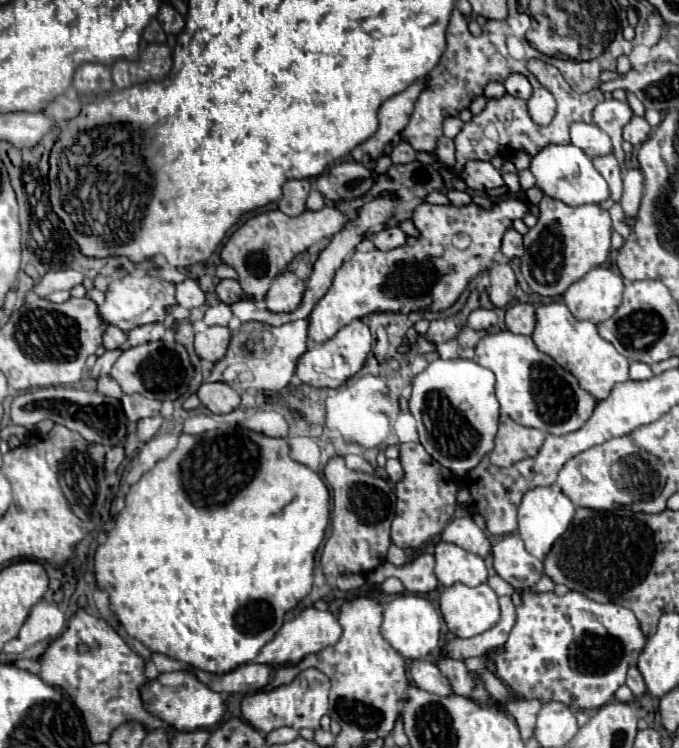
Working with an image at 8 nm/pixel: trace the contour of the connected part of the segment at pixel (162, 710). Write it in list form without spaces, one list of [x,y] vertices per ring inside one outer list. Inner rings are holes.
[[[187,670],[159,674],[159,678],[155,678],[143,686],[141,698],[147,706],[147,710],[151,710],[151,714],[163,718],[163,722],[167,722],[169,726],[173,726],[177,730],[209,728],[209,726],[217,724],[227,710],[223,696],[219,692],[207,688],[203,682],[199,682],[195,678],[193,672],[187,672]]]

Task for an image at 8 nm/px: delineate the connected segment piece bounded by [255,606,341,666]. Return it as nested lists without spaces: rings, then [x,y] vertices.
[[[313,606],[305,608],[299,616],[295,616],[291,622],[285,622],[281,626],[281,630],[277,632],[277,636],[267,642],[261,652],[257,654],[255,662],[267,662],[267,664],[285,664],[285,662],[291,662],[291,664],[297,664],[299,660],[303,660],[307,654],[313,654],[313,652],[319,652],[327,646],[333,646],[341,636],[341,626],[337,622],[337,618],[331,614],[331,612],[323,612],[323,610],[317,610]]]

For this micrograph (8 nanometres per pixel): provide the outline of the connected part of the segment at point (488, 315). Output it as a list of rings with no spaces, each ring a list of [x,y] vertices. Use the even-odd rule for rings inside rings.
[[[477,308],[469,314],[467,326],[473,330],[487,330],[491,326],[497,324],[497,312],[495,310],[485,310],[485,308]]]

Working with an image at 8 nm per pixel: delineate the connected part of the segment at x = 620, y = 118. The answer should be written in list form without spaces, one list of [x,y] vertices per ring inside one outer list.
[[[615,98],[601,102],[595,112],[593,112],[593,122],[605,130],[609,134],[609,138],[613,140],[613,154],[619,158],[619,162],[623,164],[625,154],[621,150],[621,134],[623,134],[623,126],[633,118],[633,110],[627,102],[619,102]]]

